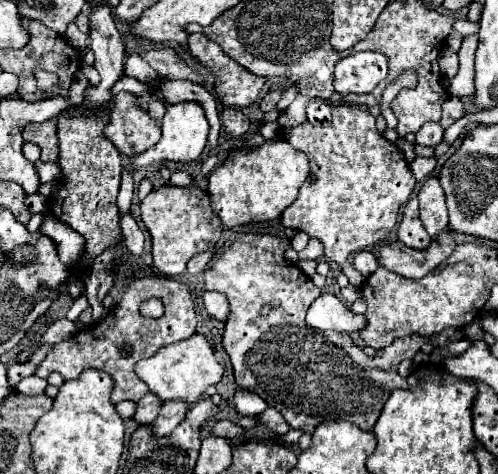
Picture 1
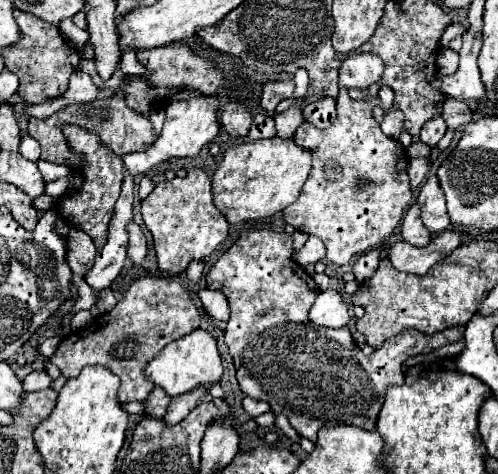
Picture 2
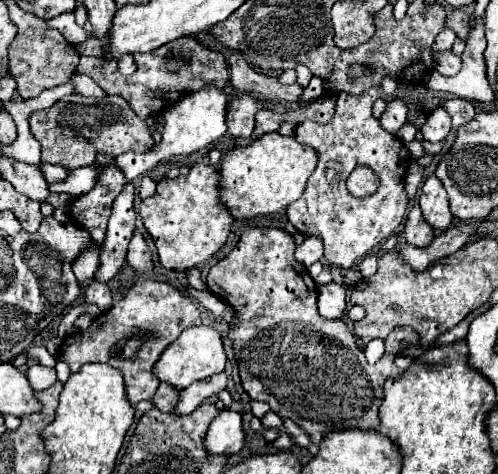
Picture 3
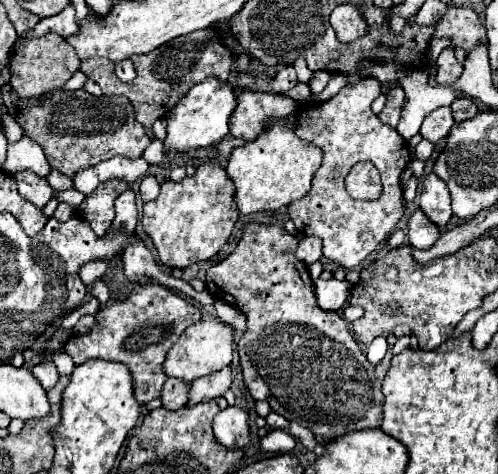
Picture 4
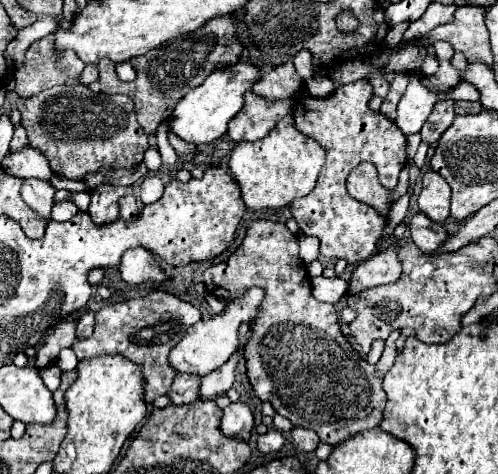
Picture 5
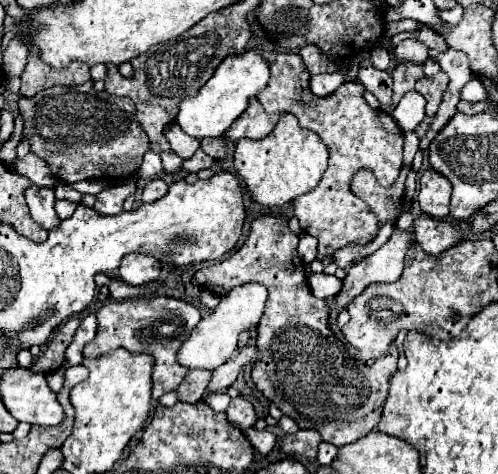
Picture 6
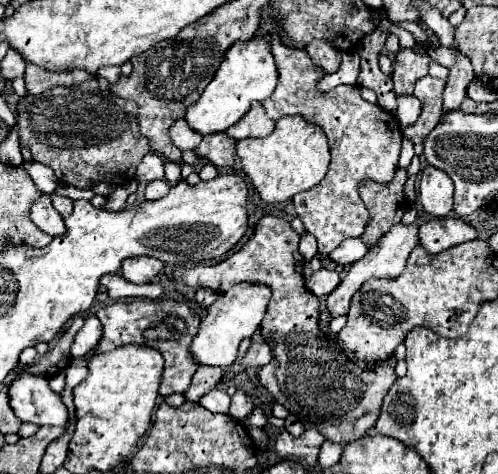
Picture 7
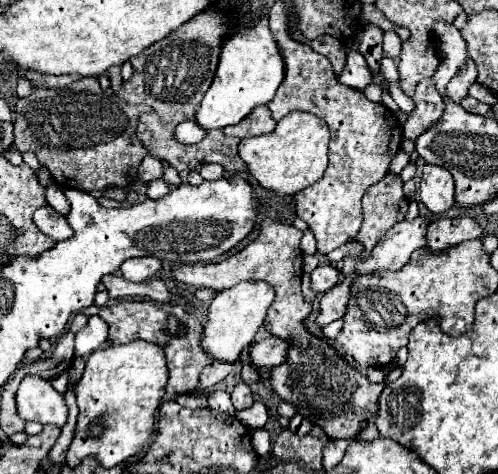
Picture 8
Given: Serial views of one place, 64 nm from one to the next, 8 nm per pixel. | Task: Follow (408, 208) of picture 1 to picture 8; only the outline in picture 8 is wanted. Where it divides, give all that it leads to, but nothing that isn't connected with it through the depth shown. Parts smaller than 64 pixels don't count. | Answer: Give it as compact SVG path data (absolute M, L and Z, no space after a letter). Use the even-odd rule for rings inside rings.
M442 216L432 220L426 228L426 246L432 252L442 252L450 246L476 238L482 238L482 228L470 216L460 216L460 218Z

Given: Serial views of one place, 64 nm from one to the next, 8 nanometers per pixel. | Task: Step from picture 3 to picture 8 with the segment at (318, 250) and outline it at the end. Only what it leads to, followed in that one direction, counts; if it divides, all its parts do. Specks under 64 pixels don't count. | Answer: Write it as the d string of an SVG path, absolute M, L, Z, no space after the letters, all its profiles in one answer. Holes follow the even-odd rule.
M310 230L304 232L302 236L302 242L300 242L300 248L304 252L304 256L310 256L310 254L316 254L316 240L314 240L314 234Z

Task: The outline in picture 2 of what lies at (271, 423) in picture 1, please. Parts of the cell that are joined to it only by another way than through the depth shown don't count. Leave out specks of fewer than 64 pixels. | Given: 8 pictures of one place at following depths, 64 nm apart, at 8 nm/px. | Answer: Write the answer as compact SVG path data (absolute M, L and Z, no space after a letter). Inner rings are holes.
M274 414L274 424L276 424L276 428L278 428L284 436L288 436L292 442L300 442L298 432L288 424L288 418L284 418L282 414Z

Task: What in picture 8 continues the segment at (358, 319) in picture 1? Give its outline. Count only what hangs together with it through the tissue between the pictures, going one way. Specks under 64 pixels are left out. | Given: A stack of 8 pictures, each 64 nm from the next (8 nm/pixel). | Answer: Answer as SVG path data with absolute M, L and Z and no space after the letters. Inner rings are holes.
M322 264L318 266L312 274L310 274L310 288L316 292L316 294L324 294L328 292L332 286L336 286L336 282L340 280L340 272L330 266L330 264Z

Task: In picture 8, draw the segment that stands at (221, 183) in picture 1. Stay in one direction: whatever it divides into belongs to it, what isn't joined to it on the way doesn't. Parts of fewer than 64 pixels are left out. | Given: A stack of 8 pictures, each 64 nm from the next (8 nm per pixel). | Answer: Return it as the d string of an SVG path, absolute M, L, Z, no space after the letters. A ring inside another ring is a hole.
M308 112L286 114L276 130L264 136L244 138L238 144L238 154L246 162L252 178L266 190L278 196L292 196L310 184L318 182L328 166L328 140L330 132L322 120L316 120Z

